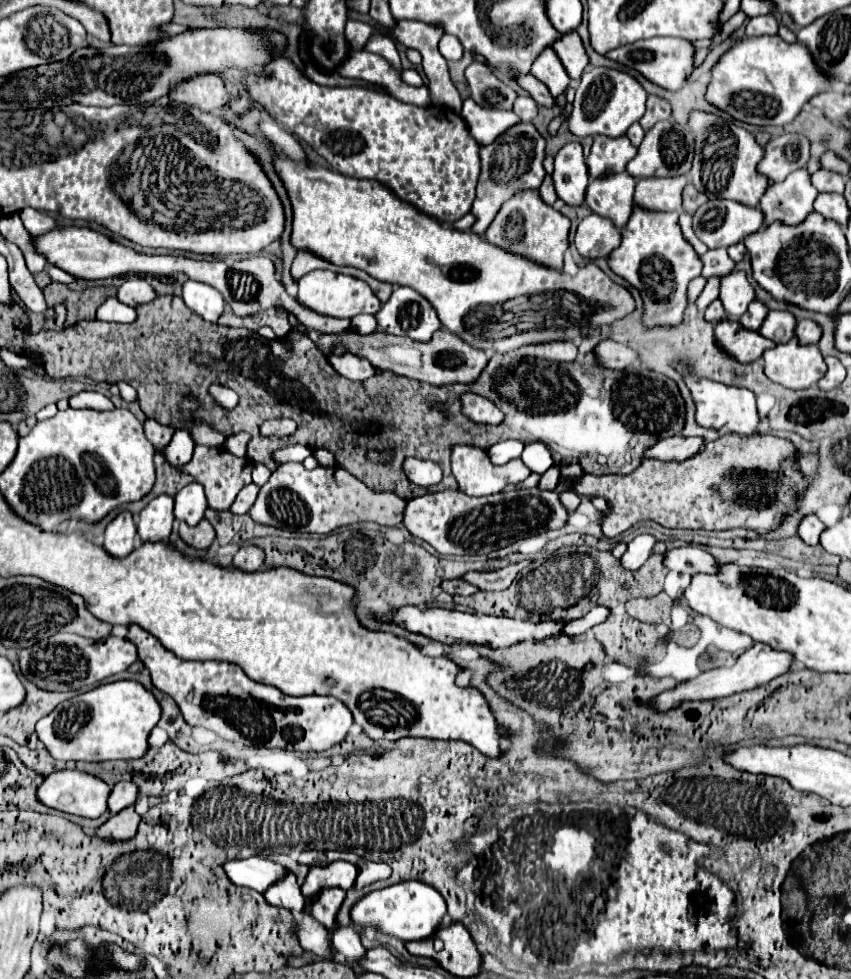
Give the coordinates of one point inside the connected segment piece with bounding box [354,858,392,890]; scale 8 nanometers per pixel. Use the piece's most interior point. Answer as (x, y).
(369, 872)

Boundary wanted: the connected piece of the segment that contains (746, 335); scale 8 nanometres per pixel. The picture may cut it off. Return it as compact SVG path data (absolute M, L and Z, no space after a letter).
M722 320L720 324L716 324L714 338L718 348L734 360L740 360L740 364L754 362L764 354L764 350L776 346L772 340L766 340L758 332L748 332L746 328L740 328L738 322L730 320Z

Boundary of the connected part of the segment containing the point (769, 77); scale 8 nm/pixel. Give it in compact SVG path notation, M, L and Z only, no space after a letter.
M780 36L742 38L720 56L712 68L706 100L738 122L754 126L784 126L796 118L804 102L824 92L832 82L820 76L804 44L788 44Z

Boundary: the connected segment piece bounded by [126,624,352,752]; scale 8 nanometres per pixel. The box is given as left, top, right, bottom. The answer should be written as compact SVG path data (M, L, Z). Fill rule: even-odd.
M136 624L128 626L126 640L138 648L138 658L148 668L152 684L174 698L190 726L210 728L230 742L298 752L322 752L342 742L352 726L350 710L336 698L286 696L278 692L278 688L250 680L236 664L180 660Z

